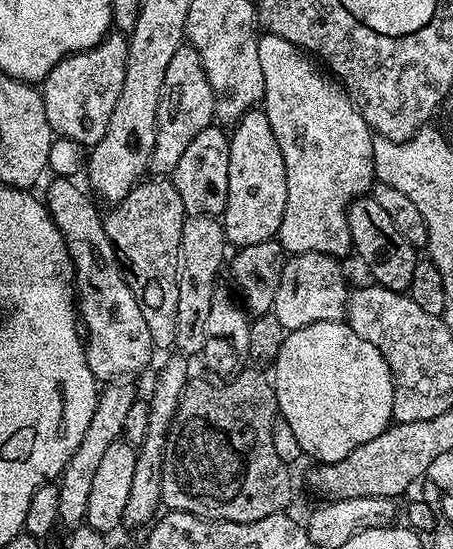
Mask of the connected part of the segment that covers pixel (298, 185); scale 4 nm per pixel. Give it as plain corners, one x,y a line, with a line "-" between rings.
263,32
258,39
258,50
260,71
264,71
264,95
260,105
268,115
276,143
280,143
280,155
284,155
288,179
288,203
276,239
290,255
323,253
329,257
345,258
345,253
349,254
352,249
346,213
356,198
371,192
376,181
373,165
375,134
360,115
350,94
299,46
288,43
288,39
280,39
280,35

